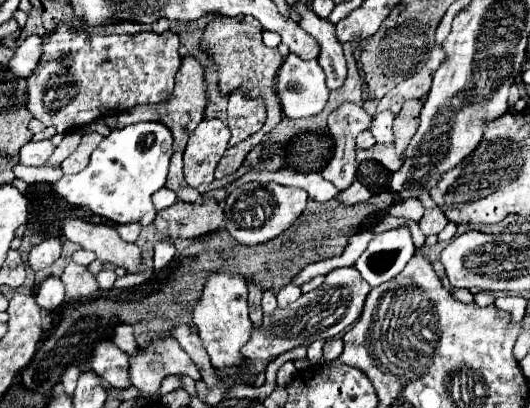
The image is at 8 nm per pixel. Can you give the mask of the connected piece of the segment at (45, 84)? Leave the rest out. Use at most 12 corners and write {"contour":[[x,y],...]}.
{"contour":[[57,24],[25,106],[57,134],[173,96],[179,34]]}

